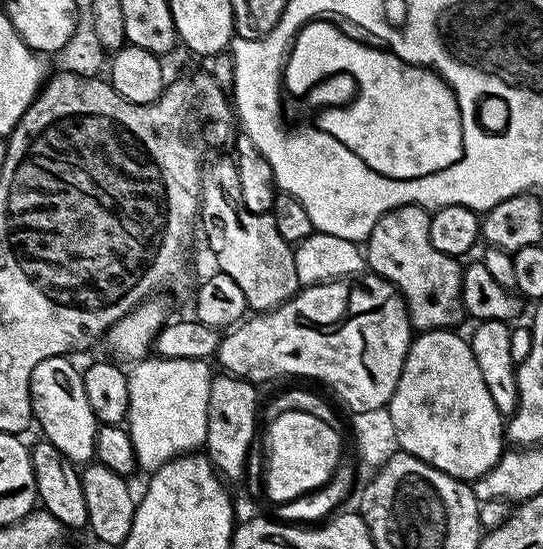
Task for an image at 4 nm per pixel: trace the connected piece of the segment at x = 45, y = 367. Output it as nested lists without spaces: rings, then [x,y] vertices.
[[[64,356],[44,358],[32,374],[30,397],[34,407],[34,420],[42,427],[41,435],[50,441],[60,454],[73,460],[75,465],[85,466],[95,459],[94,447],[99,430],[98,419],[88,402],[88,390],[84,390],[82,372]]]

